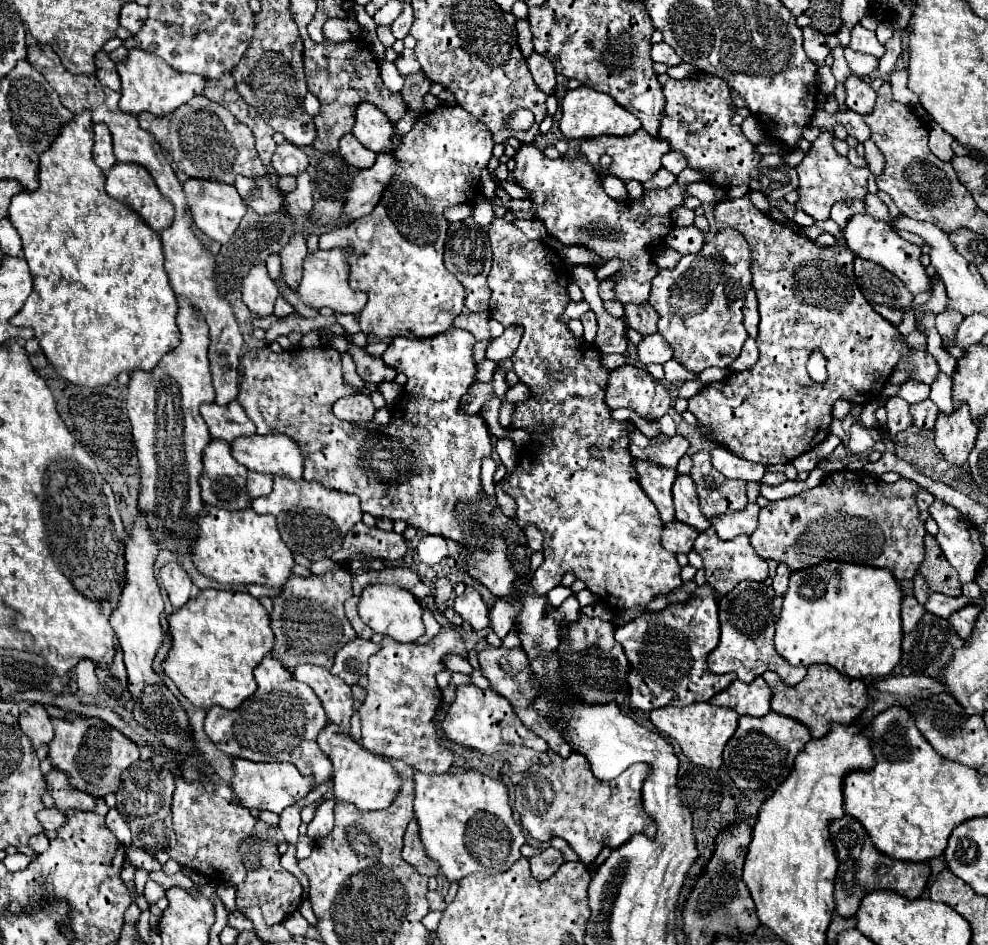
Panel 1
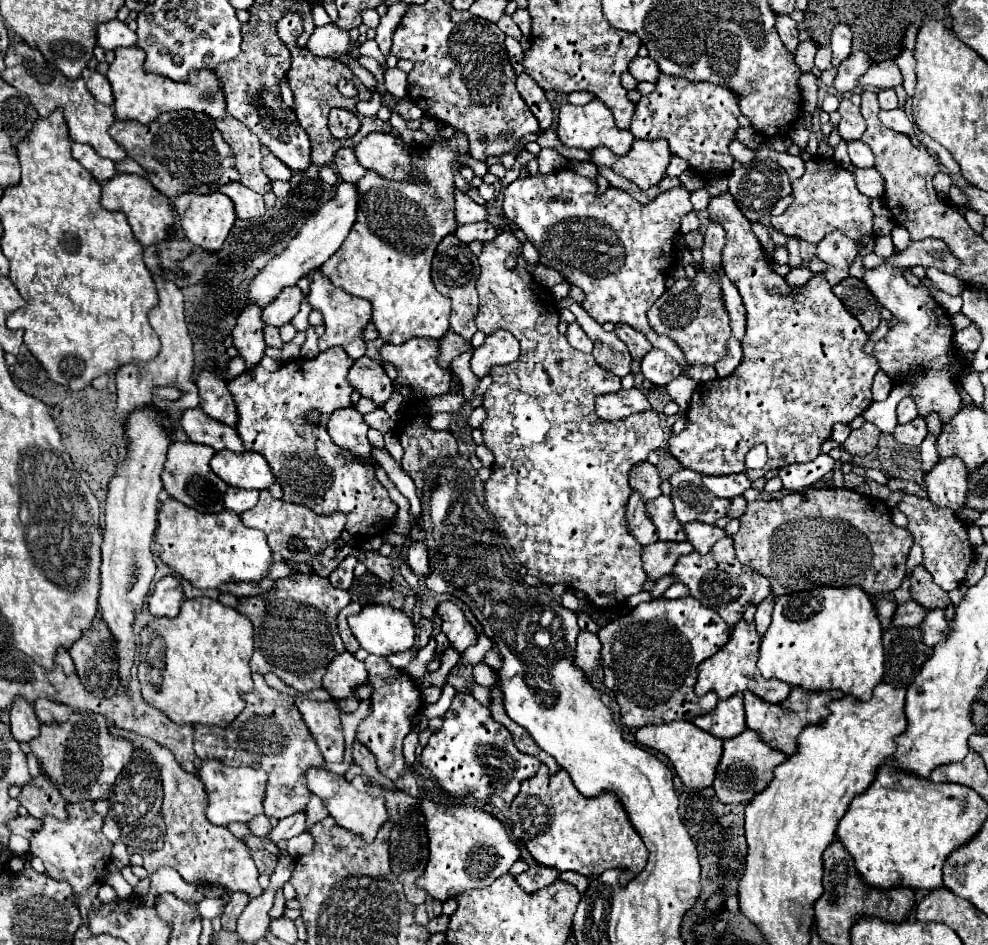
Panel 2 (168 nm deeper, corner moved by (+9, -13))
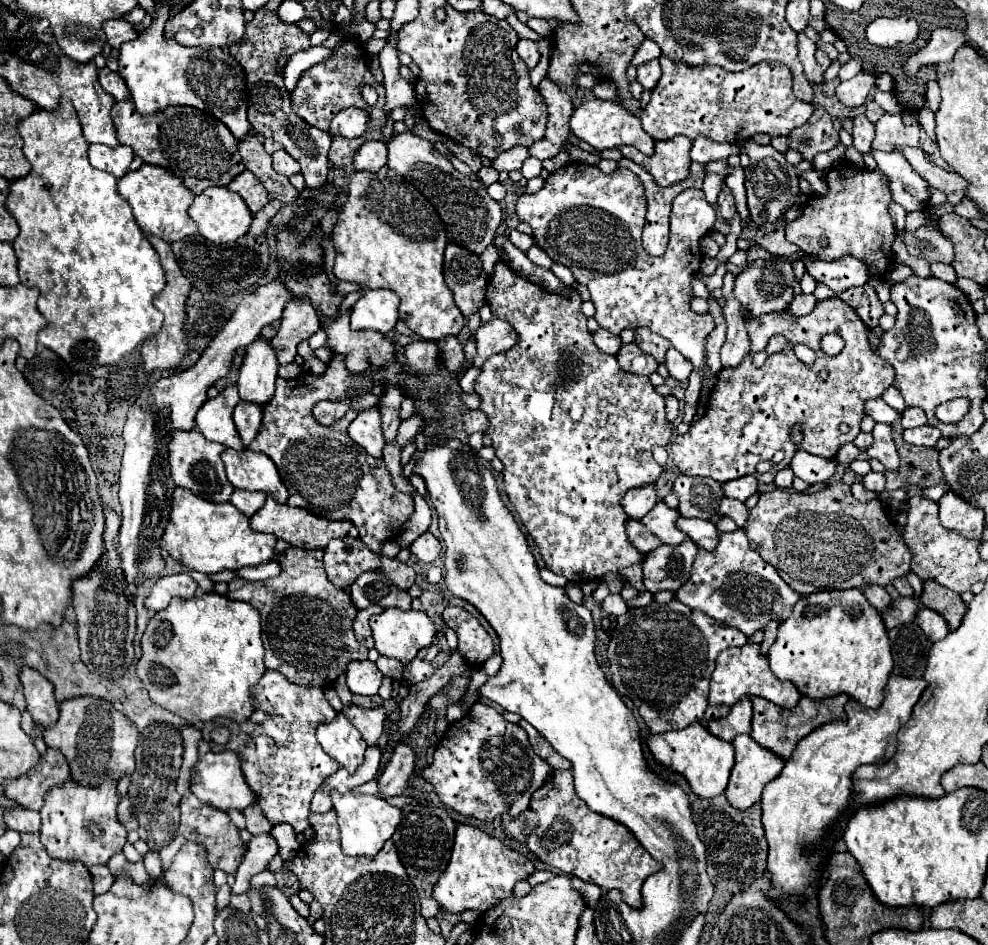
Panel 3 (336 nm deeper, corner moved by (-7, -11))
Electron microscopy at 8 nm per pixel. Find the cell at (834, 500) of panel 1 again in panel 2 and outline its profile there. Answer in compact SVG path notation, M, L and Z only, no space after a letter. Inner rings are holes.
M806 488L770 502L750 502L748 512L740 516L740 530L732 540L738 560L766 576L774 596L812 590L816 586L860 586L870 596L894 592L906 576L906 560L912 546L912 534L892 522L892 512L884 502L848 488ZM850 526L860 532L850 532Z

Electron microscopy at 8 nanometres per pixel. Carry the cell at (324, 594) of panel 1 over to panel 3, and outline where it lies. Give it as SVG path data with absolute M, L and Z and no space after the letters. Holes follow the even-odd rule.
M290 546L286 552L282 552L276 558L282 566L282 572L276 578L248 582L236 576L234 580L228 582L228 594L226 594L230 600L250 602L260 612L262 640L266 648L264 654L266 670L280 670L280 674L284 674L290 682L296 682L300 686L318 686L318 688L334 684L336 678L346 672L348 662L368 658L368 650L358 644L352 632L352 620L358 610L352 604L352 598L344 590L328 582L322 556L324 550L300 550L296 546Z

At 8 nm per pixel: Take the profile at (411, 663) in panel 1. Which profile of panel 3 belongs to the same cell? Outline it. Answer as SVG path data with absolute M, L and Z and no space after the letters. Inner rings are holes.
M400 742L394 748L382 776L378 778L378 792L382 796L404 794L404 790L408 788L408 778L412 774L412 768L414 768L414 752L408 744Z

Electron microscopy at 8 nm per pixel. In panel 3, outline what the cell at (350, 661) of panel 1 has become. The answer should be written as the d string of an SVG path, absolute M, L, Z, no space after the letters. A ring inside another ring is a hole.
M370 660L350 662L346 666L346 684L352 694L362 694L362 696L378 694L382 678L384 674Z

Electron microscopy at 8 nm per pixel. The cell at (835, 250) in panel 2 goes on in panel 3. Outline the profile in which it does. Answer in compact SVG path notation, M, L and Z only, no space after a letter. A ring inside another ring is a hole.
M804 258L806 272L816 280L832 288L836 294L852 286L866 284L866 266L858 258L840 258L834 262L820 262L814 258Z

